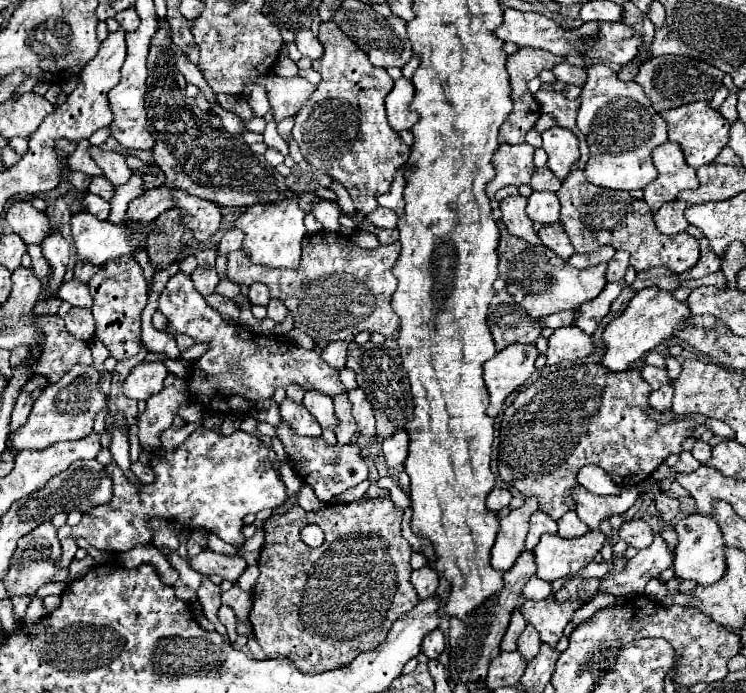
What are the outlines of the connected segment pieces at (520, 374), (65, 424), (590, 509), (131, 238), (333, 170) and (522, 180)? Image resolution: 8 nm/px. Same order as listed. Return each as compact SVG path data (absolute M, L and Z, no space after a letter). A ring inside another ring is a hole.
M506 346L492 360L484 364L484 382L490 394L490 404L486 414L496 416L510 392L522 386L534 372L534 360L538 356L536 346Z
M74 364L62 376L60 382L50 384L36 398L26 426L20 428L10 440L12 448L14 450L24 450L24 448L42 450L42 448L48 448L62 440L80 440L80 438L88 436L94 428L94 420L96 420L98 412L106 406L106 396L98 388L100 382L102 382L102 374L94 364L90 364L90 366Z
M582 486L574 492L578 518L590 530L598 530L604 520L608 520L616 514L622 514L624 510L630 510L634 506L636 498L638 498L638 488L626 488L618 496L598 496Z
M78 212L72 216L72 238L74 238L74 246L78 250L78 260L82 262L90 262L94 266L104 266L106 262L120 258L120 256L130 256L134 258L134 248L136 246L144 246L144 234L134 230L128 224L112 224L112 222L102 222L96 216L88 214L88 212Z
M334 22L320 24L318 40L324 46L324 54L312 62L312 68L320 72L322 80L316 86L316 92L312 94L312 98L296 114L292 138L300 144L300 150L306 162L318 168L320 172L324 172L326 176L336 178L352 196L356 212L362 212L368 216L370 212L378 208L378 202L376 202L378 194L386 194L386 190L390 190L394 174L406 162L410 154L410 146L406 146L402 138L398 136L398 132L394 132L388 126L386 114L384 114L384 98L392 90L394 80L384 68L370 64L368 56L350 38L346 38Z
M500 144L498 150L494 152L496 176L486 186L488 196L494 198L496 190L508 184L514 184L514 186L530 184L530 178L536 170L532 156L534 156L534 146L530 144L516 144L516 146Z

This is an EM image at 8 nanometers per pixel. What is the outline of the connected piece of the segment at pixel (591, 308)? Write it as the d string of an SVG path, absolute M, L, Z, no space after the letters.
M612 282L602 290L602 294L598 298L594 298L594 302L582 304L580 316L578 316L578 328L584 330L586 334L592 334L596 330L598 322L608 314L610 304L618 298L622 288L624 288L624 282Z

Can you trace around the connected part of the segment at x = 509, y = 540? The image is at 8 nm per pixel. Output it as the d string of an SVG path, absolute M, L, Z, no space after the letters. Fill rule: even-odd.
M526 498L524 506L512 510L508 516L500 518L500 530L496 544L492 548L492 566L496 570L510 570L520 556L528 532L528 520L538 510L536 498Z

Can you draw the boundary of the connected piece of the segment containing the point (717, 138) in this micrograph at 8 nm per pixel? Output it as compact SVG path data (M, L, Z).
M708 102L686 104L686 106L680 106L680 108L674 108L674 110L666 110L660 116L668 124L668 138L682 146L686 162L694 168L714 162L714 158L720 154L720 150L728 144L730 122L726 122L726 118L720 112L712 110Z

